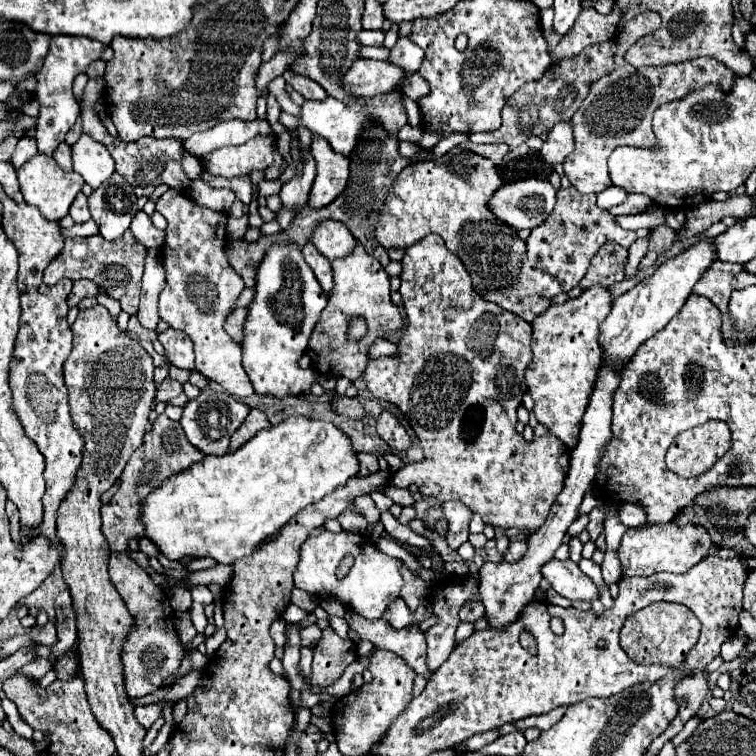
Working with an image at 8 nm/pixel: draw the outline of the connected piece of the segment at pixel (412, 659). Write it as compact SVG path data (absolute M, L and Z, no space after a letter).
M350 611L346 621L348 621L350 629L358 633L360 639L368 639L376 649L384 649L384 651L396 653L416 673L424 675L424 679L428 679L432 675L432 671L426 665L424 633L418 631L416 625L410 625L410 627L404 627L404 629L396 631L384 619L368 621L368 619L360 617L354 611Z

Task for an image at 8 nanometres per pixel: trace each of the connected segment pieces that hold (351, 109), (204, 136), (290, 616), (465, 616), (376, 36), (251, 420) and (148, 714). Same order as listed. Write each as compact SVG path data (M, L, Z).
M400 81L388 94L356 99L352 103L343 103L338 99L332 99L332 97L328 97L322 103L306 101L302 105L302 123L310 131L322 135L336 153L340 153L344 157L350 157L350 153L358 145L364 129L370 123L380 125L388 133L398 133L406 125L406 111L404 111L404 105L402 105L402 97L404 97L404 93L402 93L402 81Z
M254 119L254 121L226 121L226 123L218 123L208 131L202 133L194 133L186 143L184 149L196 157L204 157L210 151L216 151L220 147L226 145L242 145L248 139L256 137L256 135L268 135L272 133L270 123L262 121L262 119Z
M288 605L288 609L286 609L286 613L284 613L284 619L288 621L288 623L300 623L300 621L304 621L306 619L306 611L304 609L300 609L300 607L296 607L296 605Z
M468 601L462 609L460 609L460 621L468 621L468 623L474 623L478 619L484 617L484 605L482 601Z
M362 29L360 33L358 33L358 41L362 41L362 45L382 45L382 41L384 41L384 31L366 31L366 29Z
M252 409L246 417L246 421L238 427L238 431L232 435L232 441L230 441L230 451L236 451L238 447L242 447L248 439L252 439L258 431L262 429L270 429L270 421L266 419L266 415L260 411L260 409Z
M160 701L160 703L152 703L152 705L138 705L138 707L134 707L134 715L144 729L150 729L158 717L164 717L166 725L174 725L170 703Z

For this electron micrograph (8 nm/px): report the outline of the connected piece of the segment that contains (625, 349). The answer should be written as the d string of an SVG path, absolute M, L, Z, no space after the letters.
M704 237L692 247L688 247L686 251L682 251L680 255L676 255L674 259L668 259L666 263L662 263L650 277L642 279L634 289L614 299L612 311L602 321L600 333L598 333L600 335L598 343L602 345L602 351L604 351L604 363L620 365L630 361L636 349L646 339L650 339L656 331L666 327L668 321L682 309L682 305L690 297L694 283L702 277L702 273L714 261L714 253L716 251L712 241Z

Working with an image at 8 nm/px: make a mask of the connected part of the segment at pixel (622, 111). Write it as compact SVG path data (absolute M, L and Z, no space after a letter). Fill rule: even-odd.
M654 11L640 13L632 21L628 21L622 29L622 33L616 39L616 53L614 53L614 71L606 77L598 79L592 87L588 97L582 101L578 111L572 117L572 129L574 129L574 151L566 157L562 163L564 175L570 179L572 187L576 187L580 193L600 193L608 187L612 187L606 159L610 157L612 149L618 145L632 145L632 147L652 147L656 137L652 131L652 113L668 101L682 99L688 93L708 85L718 83L724 91L732 87L734 73L722 65L720 61L714 61L710 57L700 57L676 65L666 67L632 67L624 61L624 53L634 45L640 37L648 35L650 31L656 31L660 27L660 17Z

